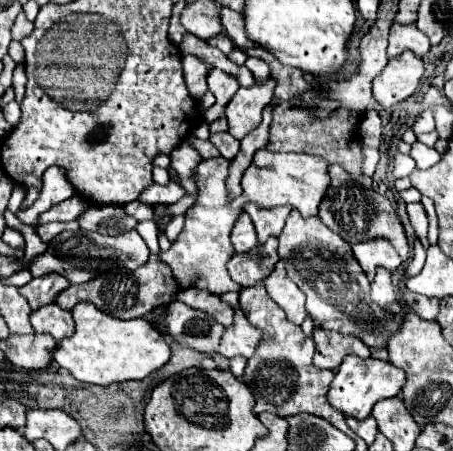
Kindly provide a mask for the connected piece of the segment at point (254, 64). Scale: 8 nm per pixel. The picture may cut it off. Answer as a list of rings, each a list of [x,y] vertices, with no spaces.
[[[247,57],[245,65],[253,71],[255,77],[261,77],[261,81],[265,81],[265,79],[269,77],[269,67],[267,67],[267,63],[263,63],[259,57]]]

